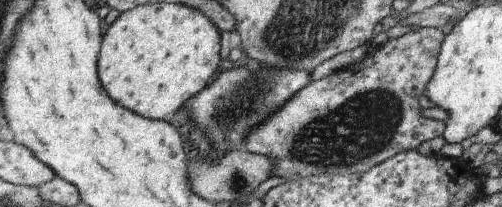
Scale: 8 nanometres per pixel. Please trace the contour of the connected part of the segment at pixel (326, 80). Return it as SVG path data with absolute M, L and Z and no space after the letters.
M435 27L415 28L401 37L387 39L386 43L375 46L360 62L307 83L291 95L278 111L249 131L242 140L241 149L270 157L272 174L268 177L277 176L283 184L323 173L367 172L397 153L413 150L424 140L441 136L444 122L423 118L419 114L417 98L424 94L424 88L436 67L443 37L441 29Z

